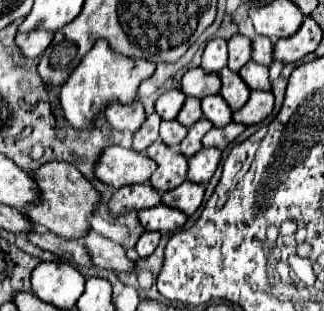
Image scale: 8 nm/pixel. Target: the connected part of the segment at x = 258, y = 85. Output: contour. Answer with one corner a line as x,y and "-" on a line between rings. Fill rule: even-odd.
248,61
240,73
242,81
248,85
252,91
270,91
270,79
268,79
268,67
256,65
254,61

